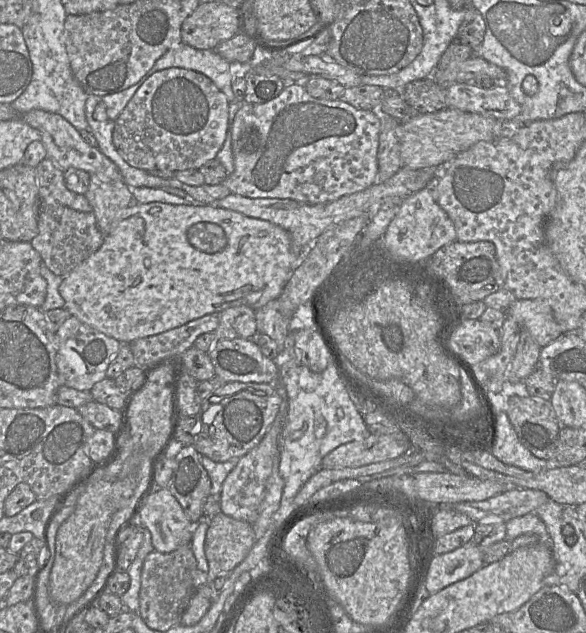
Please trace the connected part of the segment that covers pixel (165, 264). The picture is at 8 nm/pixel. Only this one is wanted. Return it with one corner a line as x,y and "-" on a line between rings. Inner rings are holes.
132,200
130,206
118,212
112,222
111,231
104,237
101,247
65,276
59,286
59,293
65,302
64,308
72,316
120,343
131,343
140,338
157,335
207,314
220,313
229,307
246,305
256,312
268,302
279,298
294,270
302,264
300,255
292,251
289,233
269,221
247,217
215,205
188,206
162,202
134,204
134,201

